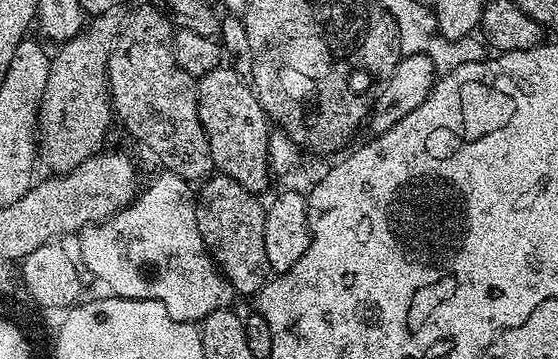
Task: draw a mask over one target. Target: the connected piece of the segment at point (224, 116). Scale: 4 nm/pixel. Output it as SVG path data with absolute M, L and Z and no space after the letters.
M220 66L198 77L197 95L199 117L203 129L207 131L216 169L222 175L233 178L233 182L241 182L245 190L263 194L273 177L267 150L269 117L260 106L252 85L244 77L238 76L234 67Z

